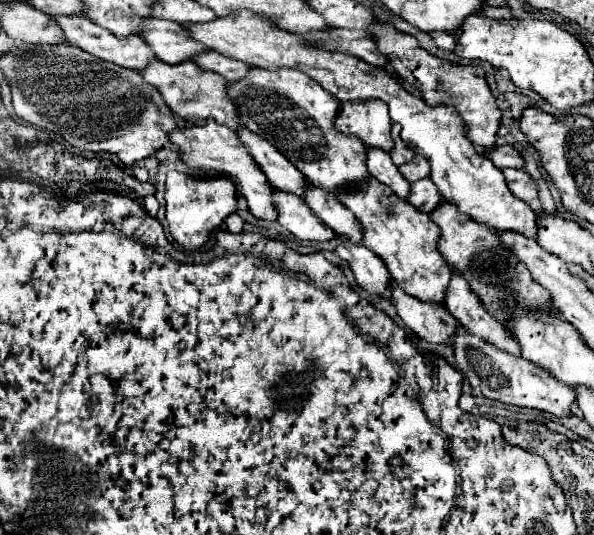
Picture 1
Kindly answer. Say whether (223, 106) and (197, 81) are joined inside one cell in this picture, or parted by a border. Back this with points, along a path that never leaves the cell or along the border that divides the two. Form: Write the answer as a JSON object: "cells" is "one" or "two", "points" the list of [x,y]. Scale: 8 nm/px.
{"cells":"one","points":[[198,81]]}

